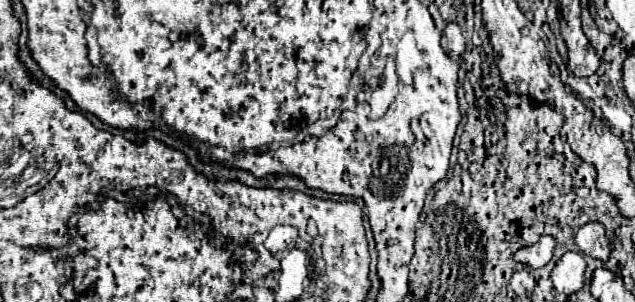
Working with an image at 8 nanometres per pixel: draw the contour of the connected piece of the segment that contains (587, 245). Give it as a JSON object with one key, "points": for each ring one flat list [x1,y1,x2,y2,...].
{"points":[[589,222,589,224,581,226,579,232,575,234,575,242,577,242,581,252,585,252,597,260,603,260,603,262,611,254,609,238,605,234,603,224,599,224,599,222]]}

